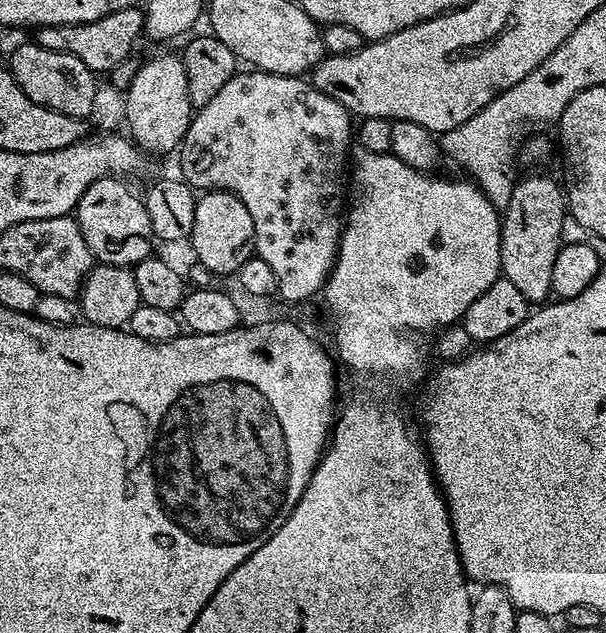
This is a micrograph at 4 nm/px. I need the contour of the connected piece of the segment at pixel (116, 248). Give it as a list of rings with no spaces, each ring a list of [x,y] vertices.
[[[110,175],[92,183],[76,203],[74,219],[82,230],[82,238],[86,238],[86,246],[99,263],[127,268],[153,255],[154,237],[143,199],[136,197],[120,180],[123,179]]]

